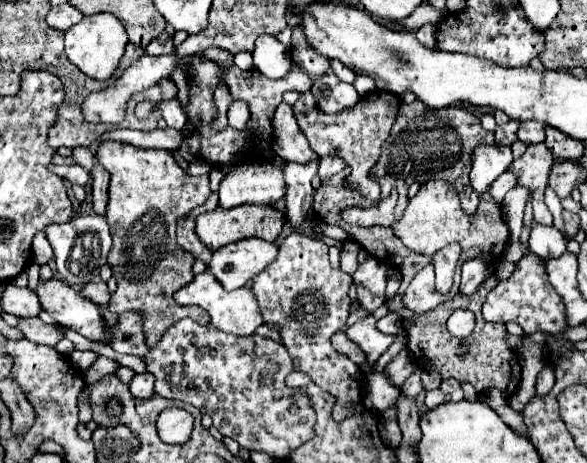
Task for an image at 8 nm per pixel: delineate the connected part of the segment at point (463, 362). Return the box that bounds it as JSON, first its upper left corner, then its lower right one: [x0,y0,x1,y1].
[403,273,521,399]

